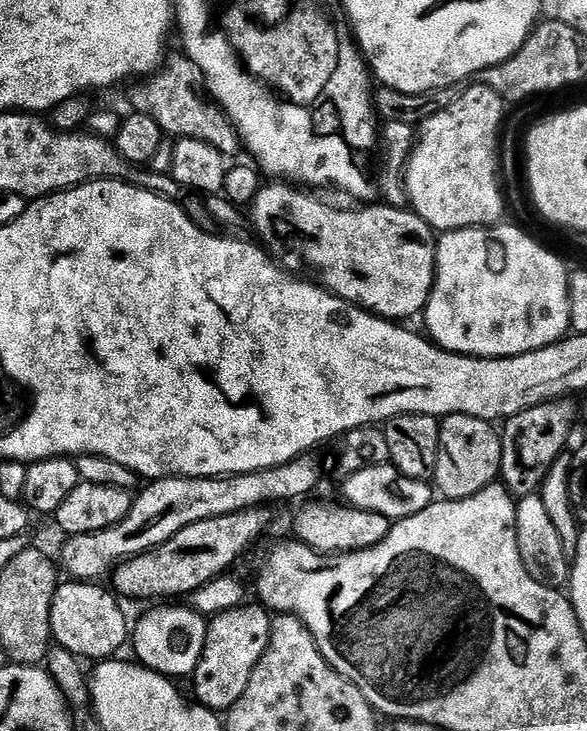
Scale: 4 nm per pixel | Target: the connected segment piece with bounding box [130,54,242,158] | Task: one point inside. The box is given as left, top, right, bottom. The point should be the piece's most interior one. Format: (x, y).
(177, 97)

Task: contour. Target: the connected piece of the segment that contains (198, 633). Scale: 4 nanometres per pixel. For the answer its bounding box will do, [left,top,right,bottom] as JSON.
[130,608,208,678]

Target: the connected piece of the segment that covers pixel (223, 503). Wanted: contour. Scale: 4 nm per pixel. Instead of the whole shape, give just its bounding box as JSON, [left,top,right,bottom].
[58,458,320,582]

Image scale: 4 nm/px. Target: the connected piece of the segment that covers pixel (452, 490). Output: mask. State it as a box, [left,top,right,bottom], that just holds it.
[434,414,502,500]

